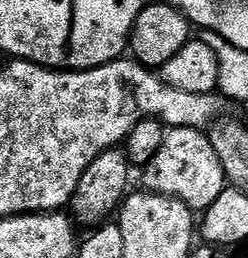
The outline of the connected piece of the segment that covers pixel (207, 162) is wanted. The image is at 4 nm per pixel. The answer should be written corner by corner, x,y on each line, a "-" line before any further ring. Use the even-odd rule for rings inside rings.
172,128
165,135
163,148
143,167
145,174
144,189
151,194
171,196
183,200
195,212
203,212
227,188
223,164
219,164
219,156
215,156
215,148
211,148
211,140
204,130
195,128

